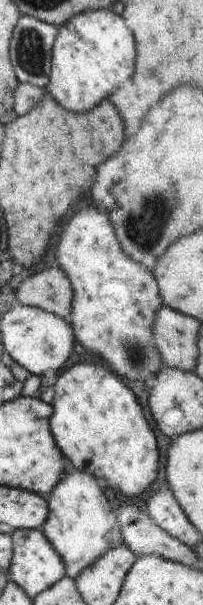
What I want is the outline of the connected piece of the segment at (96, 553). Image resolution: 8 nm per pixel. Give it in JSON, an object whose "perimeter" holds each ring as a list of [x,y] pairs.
{"perimeter":[[[66,457],[62,460],[65,474],[50,493],[48,518],[41,530],[57,555],[61,556],[66,576],[75,580],[85,568],[123,542],[119,522],[111,508],[112,503],[104,494],[102,483],[83,470],[67,472],[67,462],[70,461]]]}

